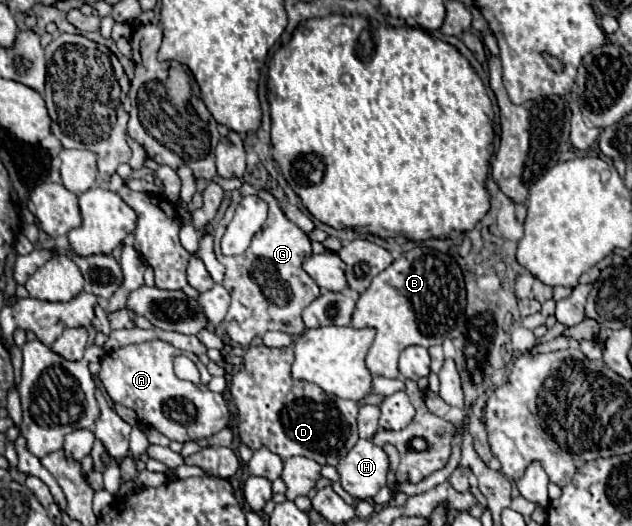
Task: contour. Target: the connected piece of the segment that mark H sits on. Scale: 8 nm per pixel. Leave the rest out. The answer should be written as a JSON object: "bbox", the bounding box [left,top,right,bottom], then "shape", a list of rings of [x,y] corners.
{"bbox":[337,439,389,499],"shape":[[[359,439],[357,447],[341,459],[337,471],[341,473],[343,489],[355,499],[373,499],[373,495],[387,483],[389,457],[369,439]]]}

